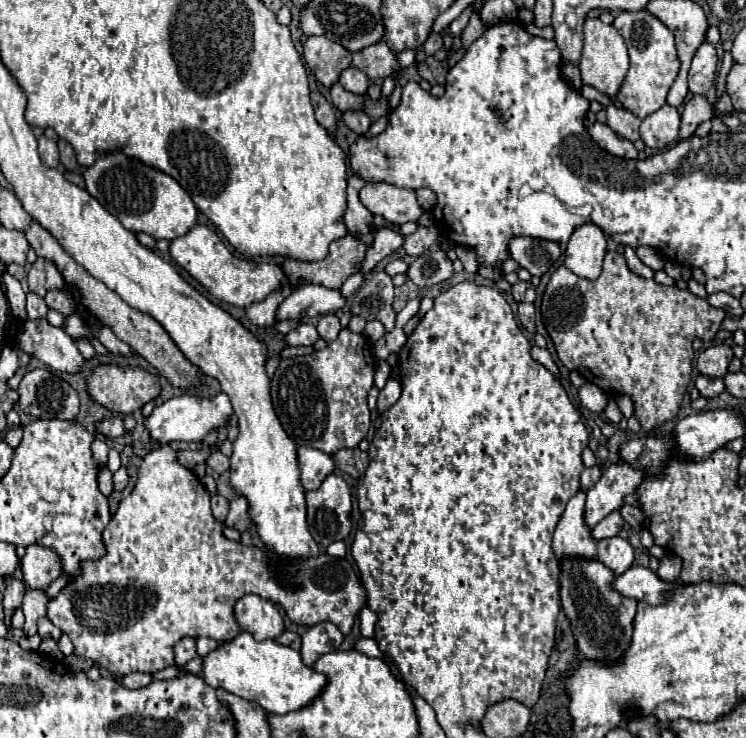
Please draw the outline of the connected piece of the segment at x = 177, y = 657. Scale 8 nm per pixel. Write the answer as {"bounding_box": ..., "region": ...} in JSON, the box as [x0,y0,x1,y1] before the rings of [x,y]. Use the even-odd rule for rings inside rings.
{"bounding_box":[174,637,196,665],"region":[[[184,637],[174,645],[174,661],[176,665],[186,665],[196,657],[196,641],[192,637]]]}

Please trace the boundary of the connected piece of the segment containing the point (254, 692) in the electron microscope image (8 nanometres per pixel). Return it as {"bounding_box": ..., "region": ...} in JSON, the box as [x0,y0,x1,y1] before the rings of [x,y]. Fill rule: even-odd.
{"bounding_box":[204,631,328,715],"region":[[[244,631],[204,657],[204,681],[212,687],[224,687],[246,701],[254,701],[268,713],[286,715],[310,705],[322,693],[328,679],[324,673],[304,665],[296,649],[280,645],[274,639],[256,641]]]}

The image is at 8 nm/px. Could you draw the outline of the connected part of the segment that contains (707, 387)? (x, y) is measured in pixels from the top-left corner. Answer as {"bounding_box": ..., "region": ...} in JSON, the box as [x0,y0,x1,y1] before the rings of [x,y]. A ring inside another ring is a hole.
{"bounding_box":[696,375,724,397],"region":[[[698,375],[696,379],[696,389],[700,391],[702,397],[716,397],[724,391],[724,381],[718,377],[706,377],[706,375]]]}

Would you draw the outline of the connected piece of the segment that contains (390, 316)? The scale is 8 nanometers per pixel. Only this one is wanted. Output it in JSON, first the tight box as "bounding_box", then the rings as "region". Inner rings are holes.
{"bounding_box":[350,271,396,329],"region":[[[376,271],[376,275],[372,275],[366,281],[366,285],[354,295],[350,313],[362,315],[366,321],[378,319],[384,323],[386,329],[390,329],[396,319],[392,303],[394,303],[392,279],[384,271]]]}

